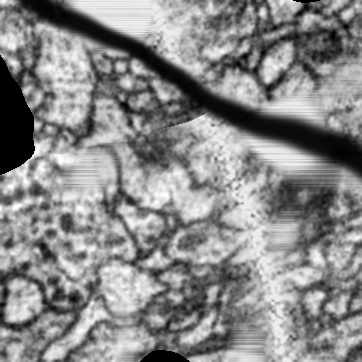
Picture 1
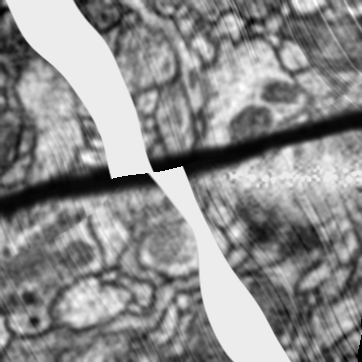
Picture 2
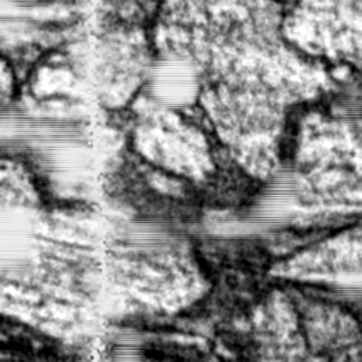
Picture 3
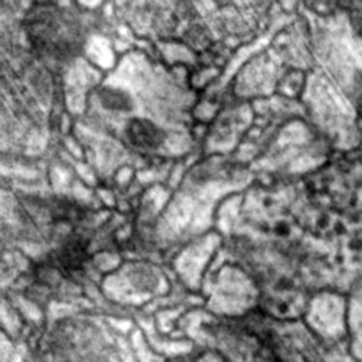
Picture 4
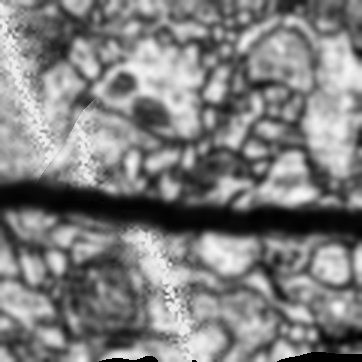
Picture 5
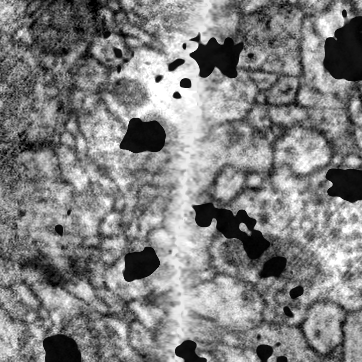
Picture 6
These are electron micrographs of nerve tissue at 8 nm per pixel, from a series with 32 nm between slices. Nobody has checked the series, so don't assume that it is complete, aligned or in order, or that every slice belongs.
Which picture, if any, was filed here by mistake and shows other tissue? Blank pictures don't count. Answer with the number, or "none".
3

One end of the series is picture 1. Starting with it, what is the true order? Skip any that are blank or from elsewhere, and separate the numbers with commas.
1, 5, 4, 2, 6

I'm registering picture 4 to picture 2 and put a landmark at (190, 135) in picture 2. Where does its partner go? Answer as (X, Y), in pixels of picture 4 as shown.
(210, 135)

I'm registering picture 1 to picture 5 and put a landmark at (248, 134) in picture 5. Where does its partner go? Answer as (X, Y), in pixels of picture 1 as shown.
(146, 87)

